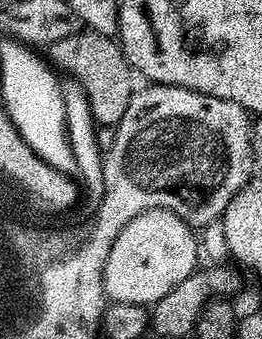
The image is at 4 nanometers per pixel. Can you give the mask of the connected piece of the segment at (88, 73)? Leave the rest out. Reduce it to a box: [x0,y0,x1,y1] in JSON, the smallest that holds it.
[48,31,136,126]

